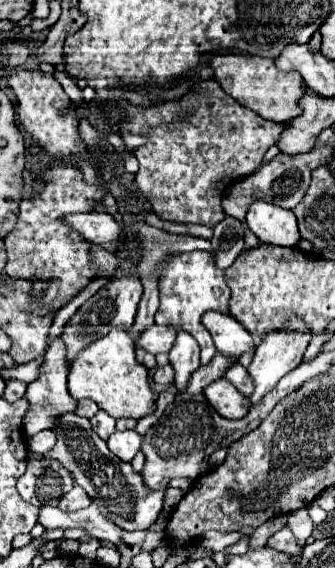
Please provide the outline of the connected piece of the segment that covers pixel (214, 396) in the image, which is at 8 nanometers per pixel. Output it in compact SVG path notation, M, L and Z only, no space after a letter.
M219 378L215 382L211 382L205 390L203 390L205 398L209 400L209 404L223 416L229 420L239 420L245 418L251 404L249 398L243 396L227 378Z

